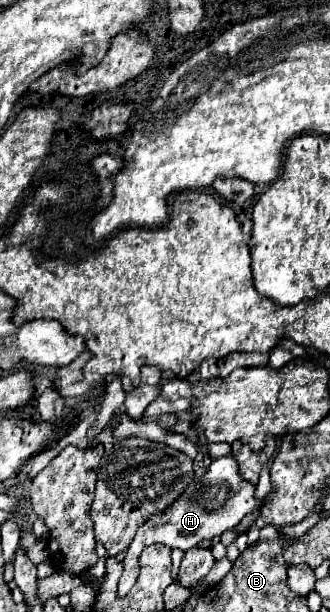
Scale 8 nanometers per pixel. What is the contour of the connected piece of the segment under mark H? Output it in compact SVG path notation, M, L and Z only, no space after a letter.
M234 456L214 460L210 464L208 472L202 478L192 480L186 486L186 490L182 492L182 496L166 512L162 512L162 516L156 514L138 528L138 532L130 544L130 550L124 558L124 574L120 578L118 594L124 596L134 586L138 572L140 572L138 560L140 560L140 554L146 546L160 542L160 544L166 544L170 548L190 550L190 548L198 546L198 542L202 542L202 540L212 540L216 536L222 536L222 532L236 528L238 522L246 514L250 514L252 510L256 510L260 506L262 506L260 500L254 498L254 486L240 478L238 464L236 464Z

